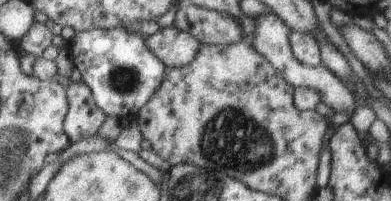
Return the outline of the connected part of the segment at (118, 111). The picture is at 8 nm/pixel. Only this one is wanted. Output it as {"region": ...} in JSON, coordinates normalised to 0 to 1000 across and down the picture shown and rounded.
{"region":[[[320,129],[289,144],[243,139],[220,159],[194,159],[182,219],[171,234],[192,333],[207,363],[207,393],[238,448],[251,527],[276,572],[325,612],[348,592],[358,542],[376,522],[386,483],[404,458],[425,378],[425,323],[417,299],[379,229],[376,184],[335,159]]]}

